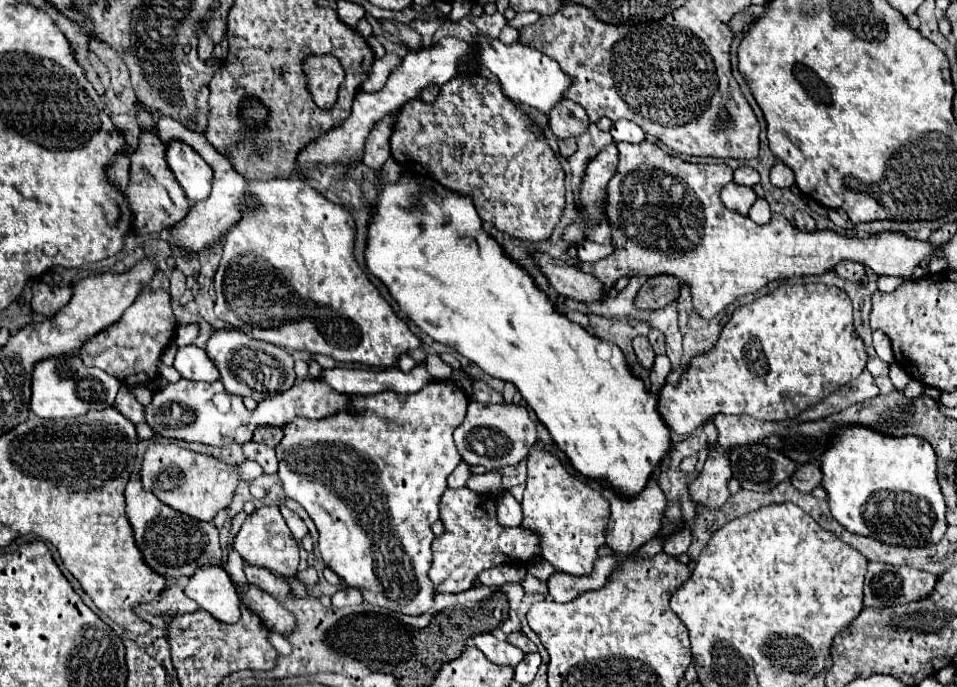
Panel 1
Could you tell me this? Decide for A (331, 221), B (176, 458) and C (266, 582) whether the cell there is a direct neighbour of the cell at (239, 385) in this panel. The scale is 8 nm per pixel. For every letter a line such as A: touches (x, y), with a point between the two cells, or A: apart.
A: touches (259, 339)
B: apart
C: apart

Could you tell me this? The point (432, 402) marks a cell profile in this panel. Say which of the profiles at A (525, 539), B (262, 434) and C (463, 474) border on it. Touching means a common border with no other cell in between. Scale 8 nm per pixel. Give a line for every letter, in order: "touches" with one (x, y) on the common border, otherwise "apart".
A: touches (430, 566)
B: touches (281, 438)
C: touches (451, 473)

